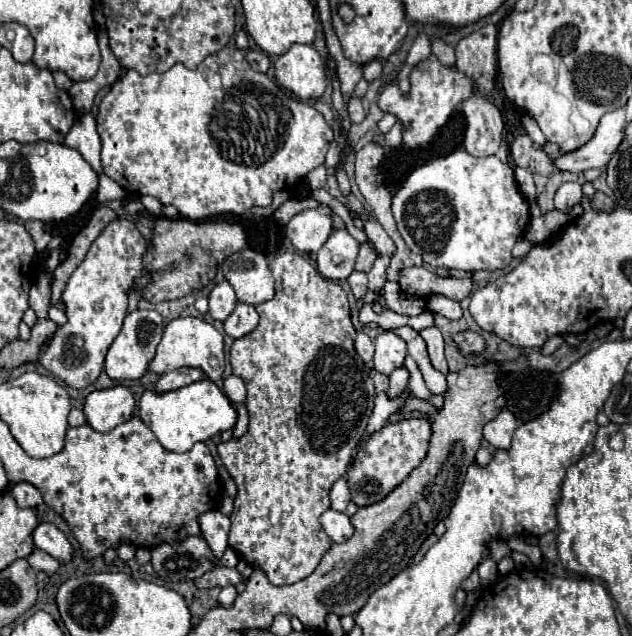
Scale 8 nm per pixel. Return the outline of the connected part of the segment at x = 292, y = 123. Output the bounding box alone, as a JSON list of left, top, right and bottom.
[97,47,333,221]

